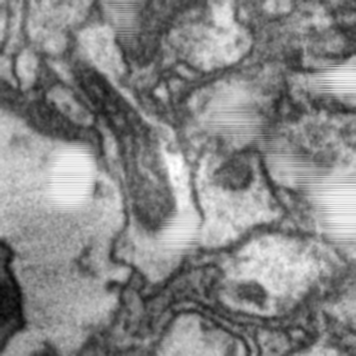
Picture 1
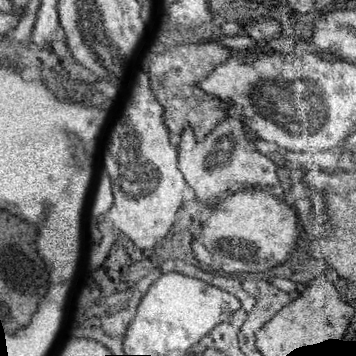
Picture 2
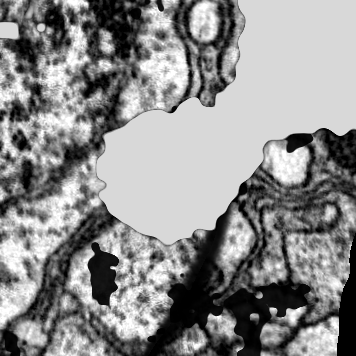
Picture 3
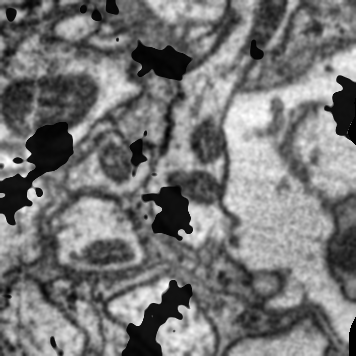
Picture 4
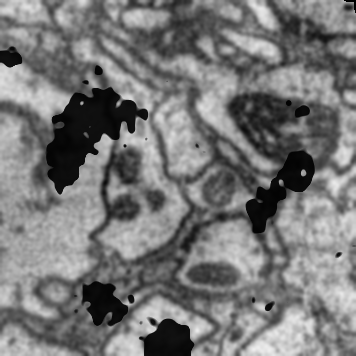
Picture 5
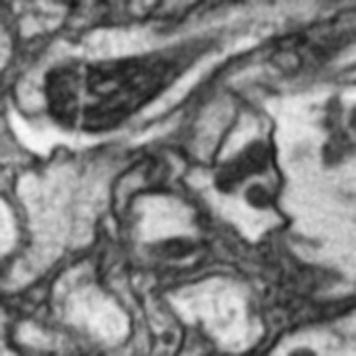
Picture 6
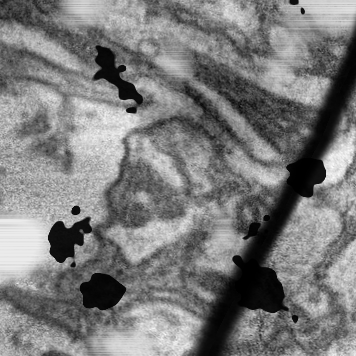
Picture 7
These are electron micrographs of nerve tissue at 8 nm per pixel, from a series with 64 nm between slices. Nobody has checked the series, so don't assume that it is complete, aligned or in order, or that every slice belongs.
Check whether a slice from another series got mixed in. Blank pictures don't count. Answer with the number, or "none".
3

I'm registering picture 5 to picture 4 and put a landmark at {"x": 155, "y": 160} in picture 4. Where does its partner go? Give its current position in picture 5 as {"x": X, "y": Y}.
{"x": 179, "y": 181}

